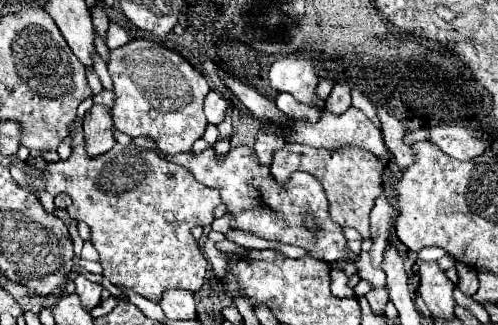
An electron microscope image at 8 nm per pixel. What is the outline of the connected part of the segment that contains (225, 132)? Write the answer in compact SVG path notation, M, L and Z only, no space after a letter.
M229 105L229 109L227 109L227 113L225 113L225 121L221 121L219 125L217 125L217 129L219 129L219 139L231 139L231 135L233 135L233 105Z

